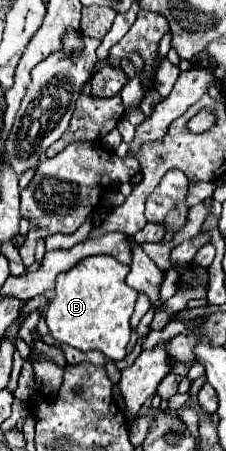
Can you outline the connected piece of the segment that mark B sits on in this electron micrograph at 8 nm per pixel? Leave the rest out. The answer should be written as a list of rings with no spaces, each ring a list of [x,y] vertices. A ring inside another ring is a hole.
[[[102,254],[102,256],[84,258],[80,264],[76,264],[68,272],[62,272],[56,278],[54,300],[44,310],[44,320],[48,324],[48,330],[50,330],[52,338],[56,342],[68,344],[68,346],[84,350],[84,352],[86,350],[100,350],[110,360],[122,360],[126,356],[126,346],[130,342],[130,334],[132,334],[130,318],[132,318],[134,304],[136,304],[136,298],[138,298],[138,292],[126,284],[128,270],[130,270],[128,264],[120,264],[116,258]]]

